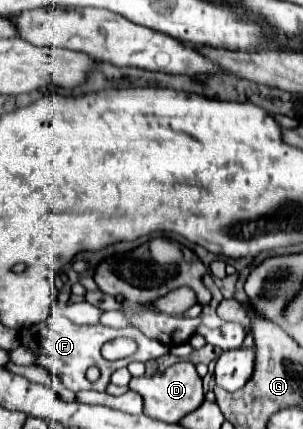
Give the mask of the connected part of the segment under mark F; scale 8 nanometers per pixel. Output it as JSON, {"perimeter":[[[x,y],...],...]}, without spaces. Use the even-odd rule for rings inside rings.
{"perimeter":[[[58,303],[54,305],[52,309],[52,315],[50,319],[46,319],[44,323],[40,323],[40,331],[38,331],[38,339],[40,339],[40,351],[36,351],[38,355],[38,361],[40,365],[44,365],[52,375],[58,375],[64,385],[72,391],[80,391],[80,389],[94,389],[94,391],[106,391],[106,387],[110,385],[110,375],[120,369],[120,367],[126,367],[128,363],[132,361],[152,361],[152,359],[158,359],[162,355],[168,353],[168,347],[164,343],[158,343],[154,339],[148,339],[140,329],[128,325],[128,327],[122,327],[122,329],[114,329],[114,327],[104,327],[104,325],[76,325],[72,323],[68,317],[64,317],[60,313],[60,307]],[[116,337],[132,337],[136,343],[138,343],[138,351],[122,361],[106,361],[100,353],[102,345],[106,341],[112,341]],[[92,365],[98,365],[102,375],[96,383],[90,383],[86,379],[86,369],[92,367]]]}

